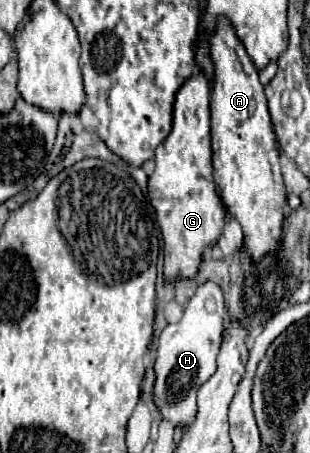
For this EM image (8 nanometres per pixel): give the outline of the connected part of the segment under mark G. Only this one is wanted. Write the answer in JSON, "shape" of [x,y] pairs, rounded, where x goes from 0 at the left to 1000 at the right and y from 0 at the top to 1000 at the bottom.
{"shape":[[[655,159],[590,181],[558,230],[558,274],[539,309],[500,327],[500,380],[481,389],[481,442],[532,534],[532,614],[623,614],[661,543],[706,530],[726,450],[700,428],[674,296],[674,177]]]}

